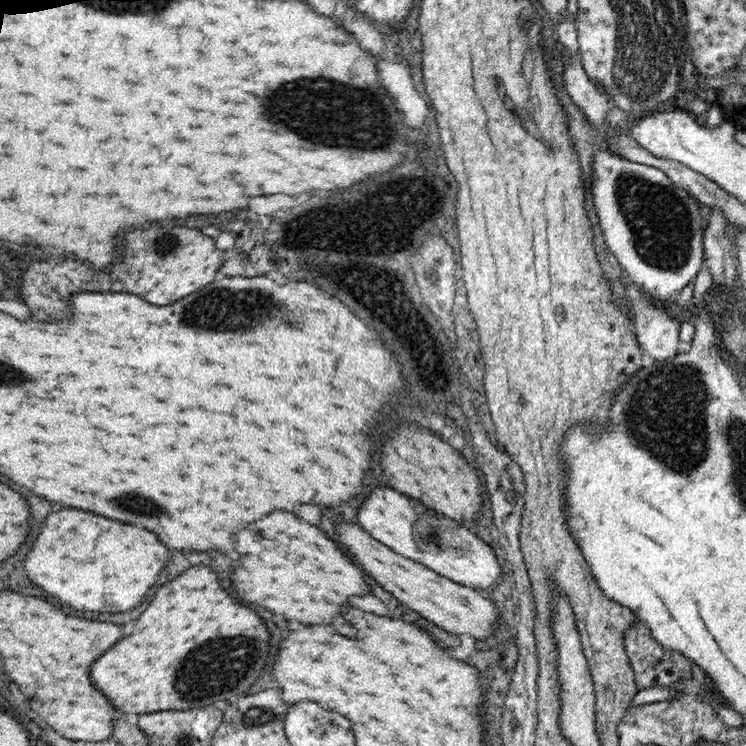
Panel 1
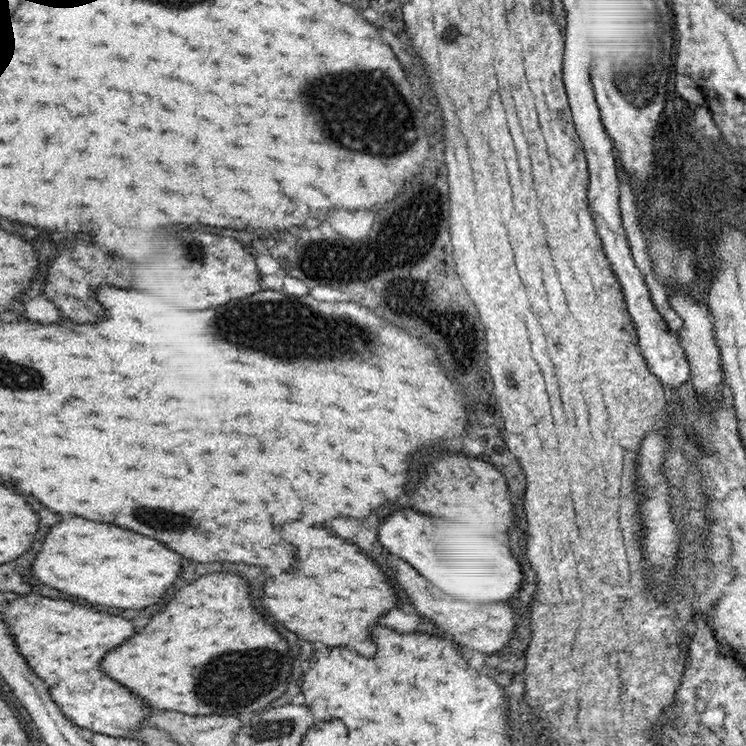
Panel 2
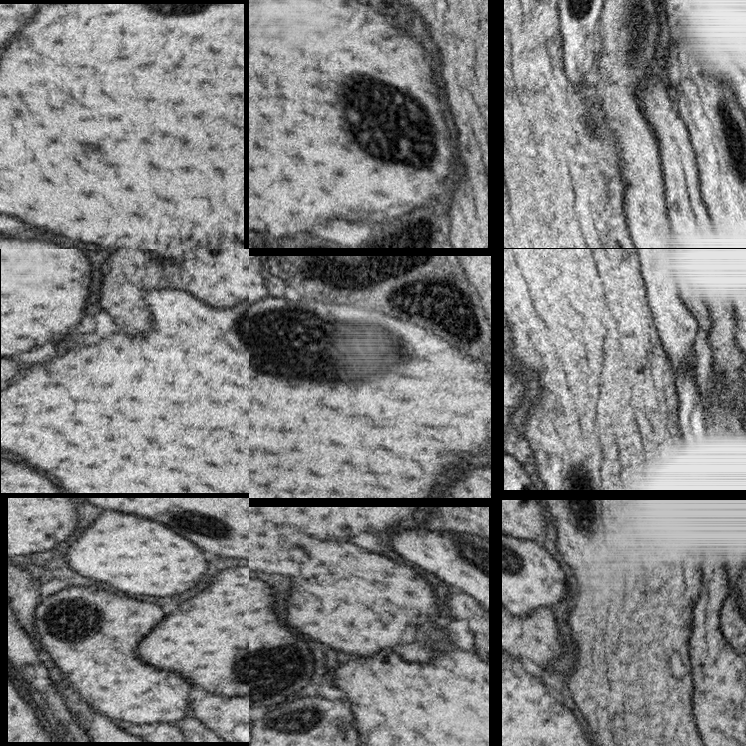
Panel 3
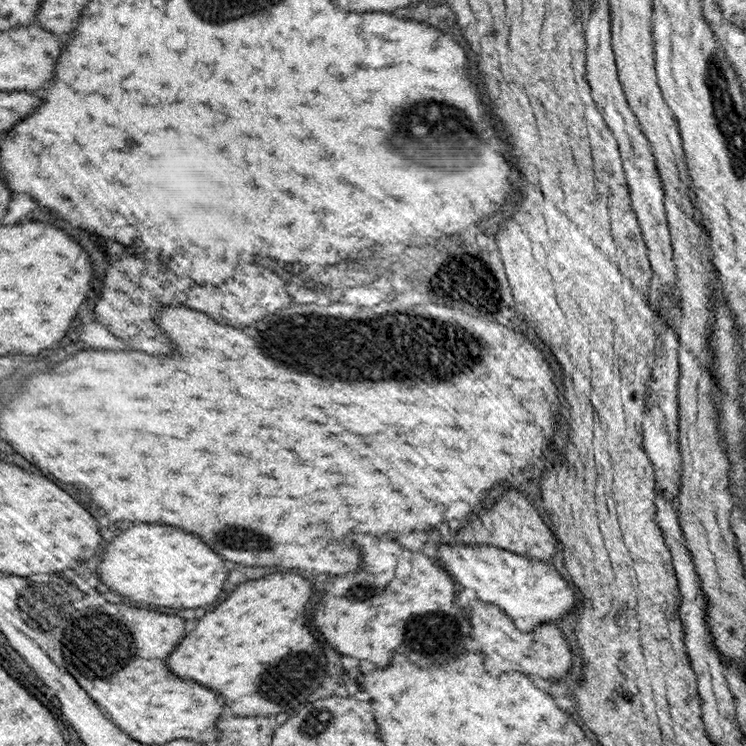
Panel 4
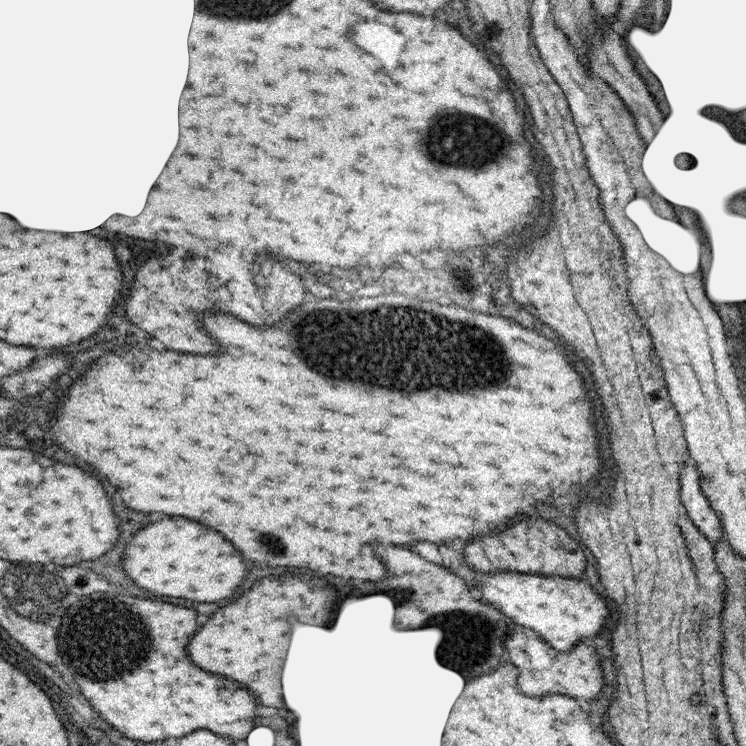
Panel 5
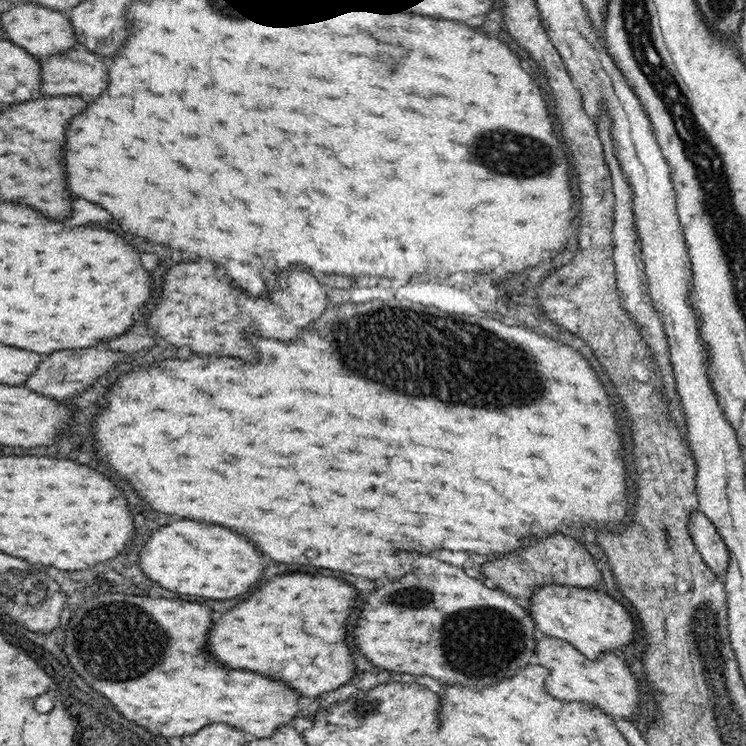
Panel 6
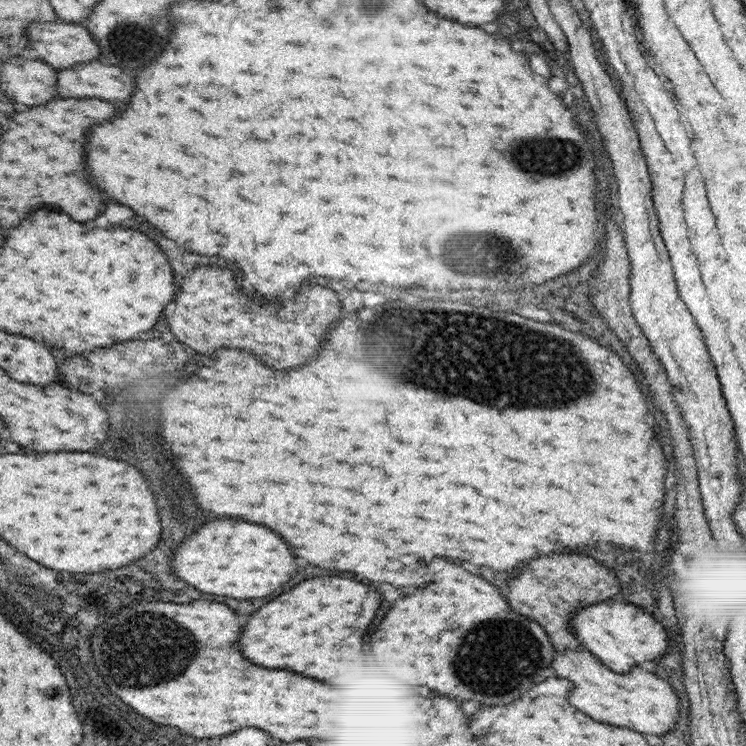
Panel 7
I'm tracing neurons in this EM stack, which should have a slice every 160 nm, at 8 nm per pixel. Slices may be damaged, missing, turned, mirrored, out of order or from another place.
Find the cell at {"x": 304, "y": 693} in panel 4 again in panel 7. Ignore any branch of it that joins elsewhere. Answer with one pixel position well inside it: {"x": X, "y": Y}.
{"x": 318, "y": 629}

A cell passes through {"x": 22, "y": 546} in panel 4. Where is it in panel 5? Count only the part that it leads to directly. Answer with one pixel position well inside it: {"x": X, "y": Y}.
{"x": 21, "y": 505}

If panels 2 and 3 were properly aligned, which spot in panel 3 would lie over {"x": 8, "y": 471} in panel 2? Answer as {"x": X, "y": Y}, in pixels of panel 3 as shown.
{"x": 19, "y": 463}

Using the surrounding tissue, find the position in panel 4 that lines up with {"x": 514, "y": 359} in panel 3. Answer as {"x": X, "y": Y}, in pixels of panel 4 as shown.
{"x": 517, "y": 365}

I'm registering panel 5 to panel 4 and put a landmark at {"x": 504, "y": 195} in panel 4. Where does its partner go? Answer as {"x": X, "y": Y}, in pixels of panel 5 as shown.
{"x": 493, "y": 195}

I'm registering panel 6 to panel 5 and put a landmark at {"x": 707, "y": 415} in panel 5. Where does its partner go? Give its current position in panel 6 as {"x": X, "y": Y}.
{"x": 697, "y": 419}

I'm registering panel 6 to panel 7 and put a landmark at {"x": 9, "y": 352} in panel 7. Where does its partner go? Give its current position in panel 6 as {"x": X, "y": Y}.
{"x": 3, "y": 357}

